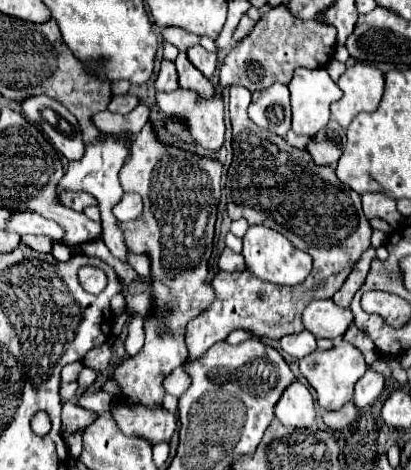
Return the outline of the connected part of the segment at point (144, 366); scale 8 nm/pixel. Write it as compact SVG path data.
M151 123L133 135L129 161L123 165L119 173L119 181L123 191L139 193L143 199L143 217L118 222L123 229L127 249L135 255L147 255L151 261L151 287L153 287L153 309L145 319L145 347L139 355L129 357L115 369L115 379L121 385L121 393L137 405L159 407L165 395L163 379L179 365L183 365L189 357L185 345L185 327L191 319L201 315L207 305L215 299L215 293L209 283L209 259L213 251L213 235L215 235L215 219L217 219L217 203L221 197L221 163L211 157L199 157L179 147L171 147L159 141Z

